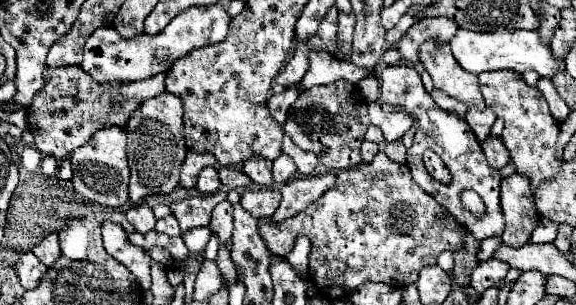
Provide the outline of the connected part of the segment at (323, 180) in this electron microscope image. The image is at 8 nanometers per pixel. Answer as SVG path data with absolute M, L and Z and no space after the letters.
M332 173L288 181L281 189L282 200L276 213L272 215L272 221L280 223L280 221L304 211L310 203L314 203L318 197L322 197L322 193L328 191L334 183L336 183L336 177Z

